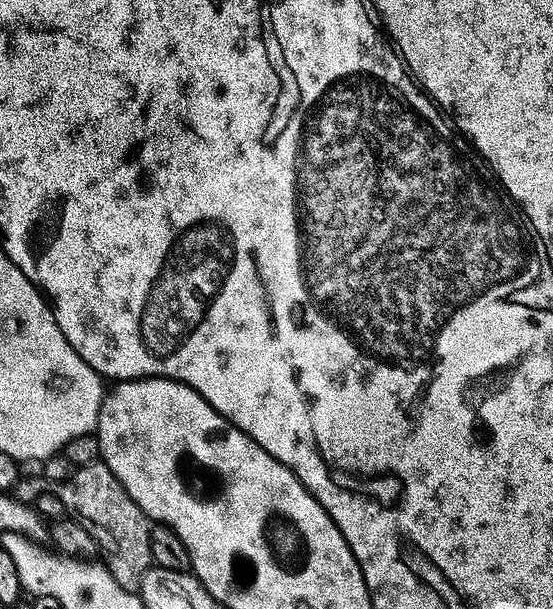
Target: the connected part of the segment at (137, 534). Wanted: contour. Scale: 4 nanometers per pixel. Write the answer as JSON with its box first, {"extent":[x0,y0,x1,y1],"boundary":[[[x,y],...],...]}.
{"extent":[57,461,153,592],"boundary":[[[100,461],[75,470],[69,481],[58,484],[57,494],[65,505],[67,515],[80,523],[93,537],[93,541],[97,541],[102,562],[110,571],[113,581],[117,581],[121,589],[138,592],[142,579],[153,567],[153,523],[129,497],[125,485],[121,485],[107,464]]]}

